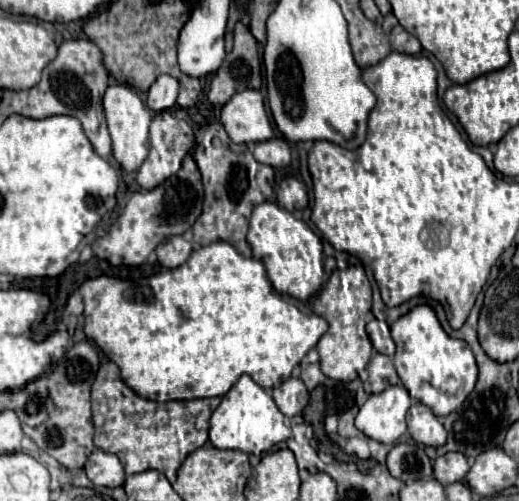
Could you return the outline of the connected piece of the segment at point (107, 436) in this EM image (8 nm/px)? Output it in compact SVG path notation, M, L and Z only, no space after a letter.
M107 361L99 367L95 383L91 387L91 401L95 447L117 455L127 475L155 469L161 471L171 483L175 481L177 469L181 467L185 457L207 443L209 417L221 403L219 397L167 403L143 399L131 387L125 385L113 361Z

